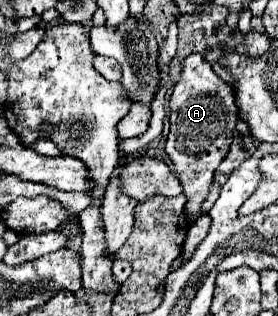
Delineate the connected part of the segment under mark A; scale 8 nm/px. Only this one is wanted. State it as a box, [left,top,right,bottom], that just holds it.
[165,54,237,226]

